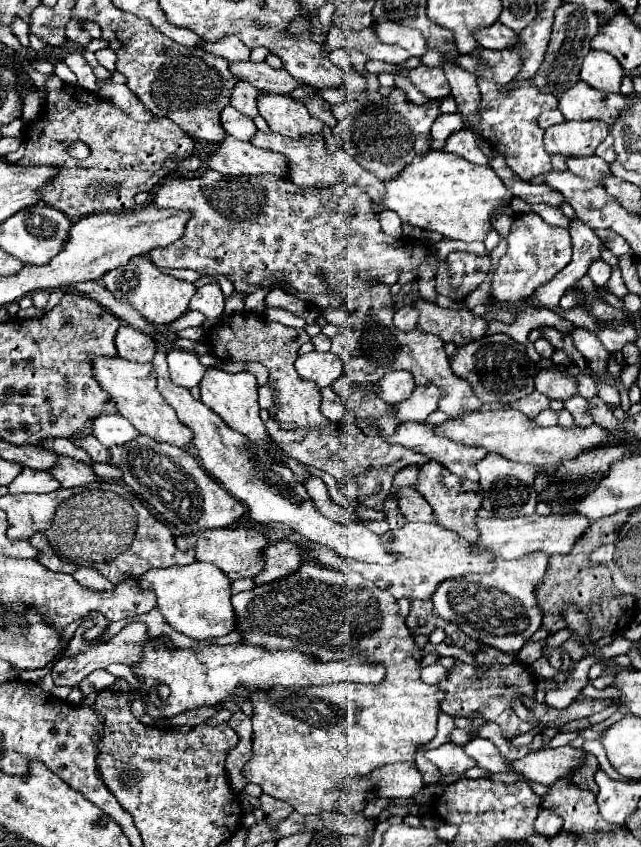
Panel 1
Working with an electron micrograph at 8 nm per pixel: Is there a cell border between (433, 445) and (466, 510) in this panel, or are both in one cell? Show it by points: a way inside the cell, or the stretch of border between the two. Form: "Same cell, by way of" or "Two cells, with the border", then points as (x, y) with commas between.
Two cells, with the border (429, 460), (435, 461), (436, 463), (443, 465), (446, 469), (448, 469), (448, 471), (454, 473), (455, 476), (469, 479), (474, 483), (479, 482)

